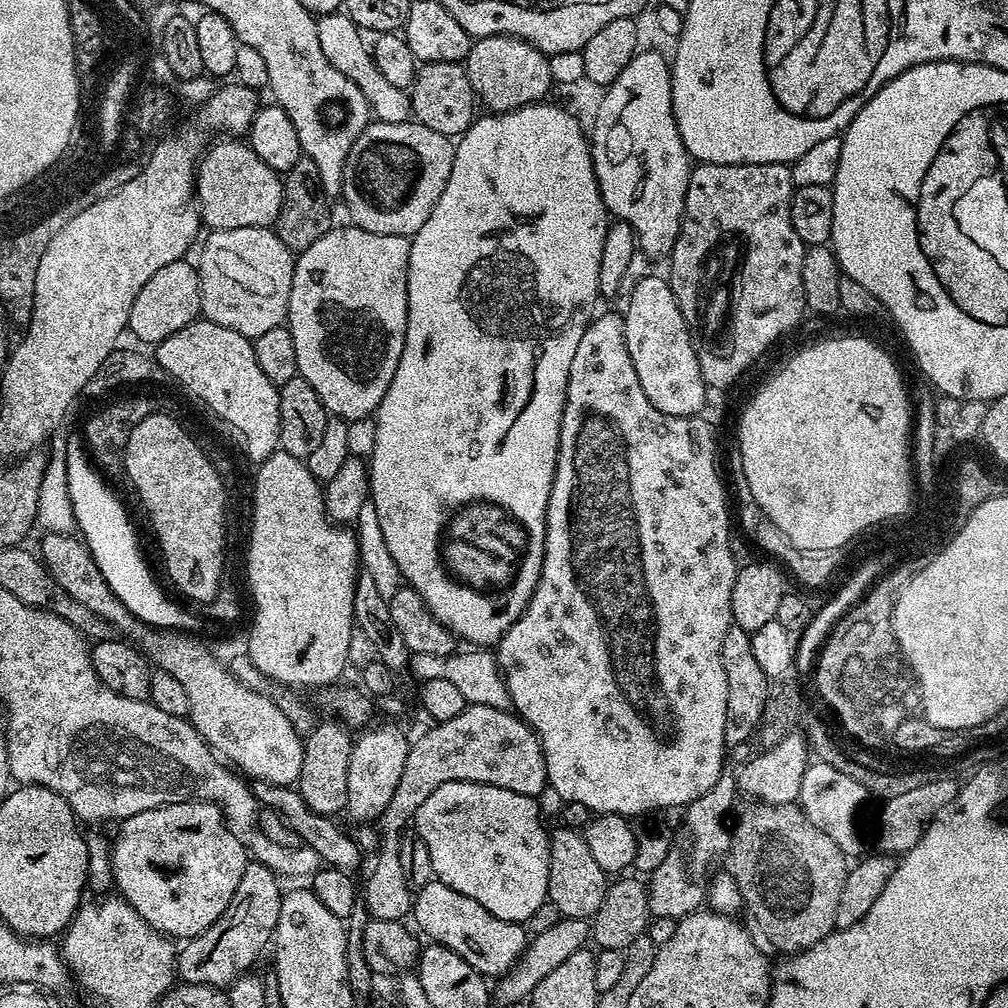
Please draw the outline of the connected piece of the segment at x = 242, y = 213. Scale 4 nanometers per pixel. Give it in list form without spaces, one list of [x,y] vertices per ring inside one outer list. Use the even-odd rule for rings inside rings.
[[[243,139],[217,140],[220,141],[201,155],[196,170],[196,202],[203,227],[234,230],[275,225],[284,197],[281,177]]]

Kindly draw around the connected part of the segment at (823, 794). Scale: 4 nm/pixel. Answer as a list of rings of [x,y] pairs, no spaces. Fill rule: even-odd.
[[[821,762],[809,763],[802,778],[802,790],[800,791],[799,807],[842,850],[849,858],[856,858],[861,855],[860,832],[856,829],[856,815],[860,812],[860,807],[870,800],[870,794],[854,778],[842,774],[842,770],[834,770],[834,766]]]

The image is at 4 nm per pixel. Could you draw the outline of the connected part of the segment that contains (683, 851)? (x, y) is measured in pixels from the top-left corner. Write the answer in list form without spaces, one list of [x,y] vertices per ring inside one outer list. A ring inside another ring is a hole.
[[[735,771],[721,772],[718,782],[702,794],[702,798],[687,805],[682,819],[672,837],[672,845],[665,860],[646,880],[648,885],[648,910],[658,918],[674,918],[676,921],[692,912],[701,911],[708,894],[708,881],[713,875],[712,863],[721,859],[730,847],[730,828],[723,820],[731,817],[732,803],[738,797],[738,776]]]

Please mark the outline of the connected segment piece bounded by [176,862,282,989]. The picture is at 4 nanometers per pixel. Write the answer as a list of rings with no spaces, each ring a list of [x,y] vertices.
[[[250,862],[242,874],[242,882],[238,882],[236,897],[230,902],[230,906],[202,934],[192,937],[179,949],[176,957],[176,975],[186,984],[205,984],[208,987],[223,989],[231,985],[238,976],[243,976],[249,971],[248,968],[260,956],[264,947],[273,943],[280,917],[280,897],[282,895],[281,881],[275,872],[271,872],[265,864]]]

